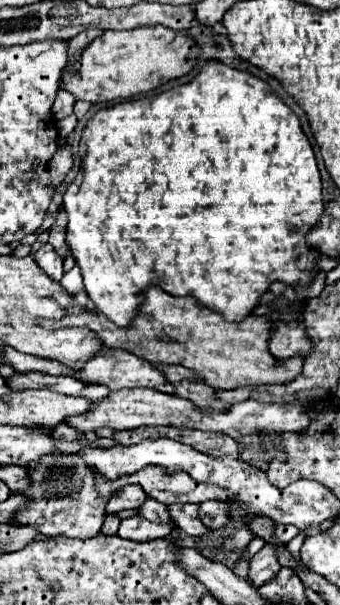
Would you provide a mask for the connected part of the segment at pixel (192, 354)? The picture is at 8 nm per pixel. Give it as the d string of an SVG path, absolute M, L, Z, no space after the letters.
M153 285L145 291L145 301L139 305L137 315L135 315L135 325L129 327L119 327L113 321L109 321L105 315L91 311L91 309L83 309L81 313L73 313L73 315L65 315L59 321L49 321L49 319L39 319L41 327L47 329L57 329L57 327L87 327L89 331L93 331L101 343L105 347L111 349L125 349L131 351L133 355L147 359L151 363L169 363L169 365L183 365L187 369L191 369L193 373L197 373L197 377L213 387L213 389L235 389L239 385L273 385L273 383L289 383L289 379L293 379L295 375L301 373L303 367L303 359L301 357L291 357L285 363L277 363L277 359L269 353L267 341L269 341L269 331L271 331L271 321L267 317L255 317L249 315L239 323L229 323L223 315L219 315L217 311L211 311L207 307L201 307L193 297L173 297L169 293L165 293L161 287Z

